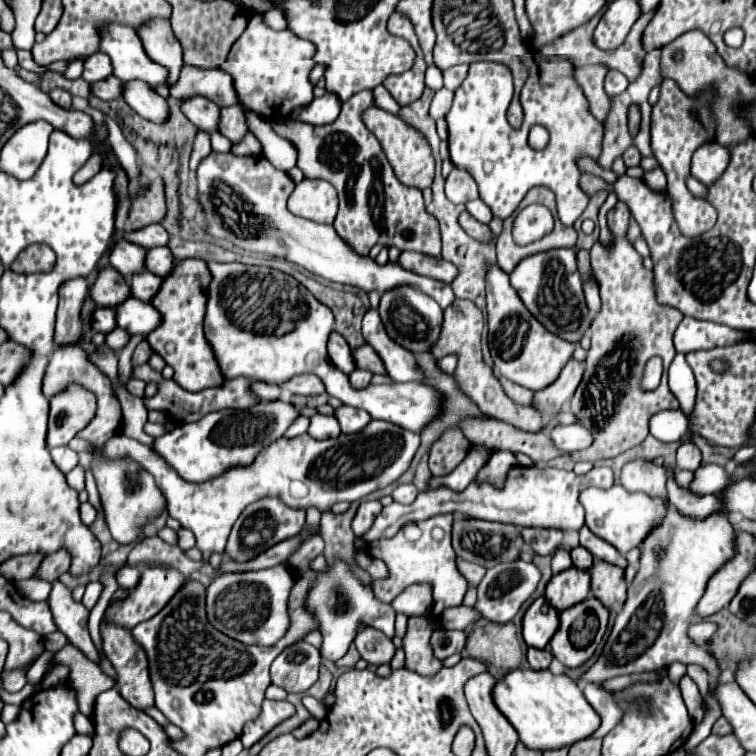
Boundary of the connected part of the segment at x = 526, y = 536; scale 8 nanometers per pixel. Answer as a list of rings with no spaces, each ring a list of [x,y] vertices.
[[[522,529],[522,539],[534,549],[536,555],[550,555],[562,543],[560,529]]]

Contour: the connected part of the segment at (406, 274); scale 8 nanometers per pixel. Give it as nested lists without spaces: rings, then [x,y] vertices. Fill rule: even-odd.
[[[210,153],[210,157],[206,157],[206,161],[202,161],[202,165],[198,167],[198,191],[200,191],[200,203],[202,203],[206,219],[208,219],[208,233],[216,239],[230,237],[230,229],[232,229],[236,235],[248,237],[248,239],[234,237],[234,245],[242,245],[242,249],[252,251],[252,253],[264,253],[264,255],[286,259],[286,261],[296,263],[302,269],[326,279],[326,281],[332,281],[332,283],[344,283],[344,285],[352,285],[352,287],[358,287],[364,291],[380,291],[380,293],[384,293],[386,289],[390,289],[394,285],[410,283],[410,285],[422,289],[426,295],[430,295],[442,309],[452,305],[456,299],[452,293],[452,287],[446,283],[434,281],[430,277],[420,277],[416,273],[402,269],[396,263],[378,265],[370,257],[358,257],[358,253],[354,253],[334,233],[332,225],[318,225],[314,221],[294,217],[286,207],[286,201],[288,201],[290,193],[294,191],[292,179],[284,171],[274,169],[270,165],[270,161],[262,155],[236,157],[232,153]],[[220,183],[224,183],[232,189],[232,193],[226,193],[226,195],[236,193],[244,203],[250,205],[250,211],[246,213],[246,205],[242,205],[242,201],[238,201],[238,197],[234,197],[230,203],[222,201],[222,197],[218,197],[218,205],[222,205],[222,215],[220,215],[218,205],[214,203],[214,187]],[[250,215],[254,215],[254,219],[256,219],[254,225],[250,225]]]

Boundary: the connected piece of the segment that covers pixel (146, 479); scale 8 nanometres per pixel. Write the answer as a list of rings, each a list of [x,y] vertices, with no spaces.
[[[92,453],[92,457],[92,473],[96,477],[104,507],[104,519],[110,527],[112,539],[118,543],[132,543],[142,531],[142,525],[162,513],[162,509],[166,507],[166,499],[162,497],[162,491],[154,485],[154,479],[148,473],[142,473],[142,469],[134,465],[134,461],[106,461],[104,457],[98,457],[98,453]]]

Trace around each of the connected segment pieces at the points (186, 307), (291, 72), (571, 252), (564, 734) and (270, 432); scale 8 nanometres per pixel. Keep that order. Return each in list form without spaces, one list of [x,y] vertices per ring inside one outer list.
[[[184,259],[174,263],[168,277],[162,279],[162,285],[158,293],[152,297],[152,305],[160,311],[162,321],[160,325],[146,337],[150,347],[174,369],[174,381],[186,391],[202,391],[206,387],[214,387],[222,383],[222,373],[218,373],[218,363],[214,361],[214,353],[210,345],[206,345],[206,337],[202,333],[202,317],[206,313],[206,285],[210,283],[210,273],[206,269],[206,263],[202,259]]]
[[[250,19],[246,31],[232,45],[232,51],[222,65],[230,73],[242,103],[264,119],[286,119],[294,109],[310,105],[314,99],[308,75],[314,67],[314,45],[286,31],[266,29],[262,19]]]
[[[550,249],[524,257],[510,273],[510,285],[516,289],[524,307],[554,335],[578,343],[590,327],[588,307],[582,293],[582,275],[576,265],[576,249]]]
[[[532,667],[512,669],[492,689],[492,699],[500,713],[518,731],[520,741],[528,749],[560,749],[574,741],[590,737],[600,725],[598,713],[590,707],[578,685],[566,675],[554,675],[548,669],[536,671]]]
[[[288,401],[262,403],[258,409],[250,409],[250,413],[208,413],[196,423],[174,427],[170,433],[156,437],[152,451],[158,453],[184,481],[200,483],[218,477],[234,465],[250,465],[258,451],[280,439],[298,415],[298,409]]]

